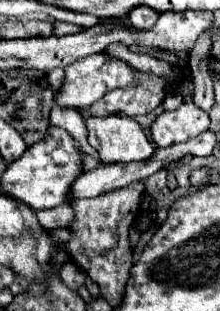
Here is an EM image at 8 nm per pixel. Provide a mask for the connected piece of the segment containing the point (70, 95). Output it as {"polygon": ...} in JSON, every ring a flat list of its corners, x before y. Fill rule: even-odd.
{"polygon":[[99,53,99,55,89,55,87,59,79,59,79,63,71,63,71,67,67,67,65,71,65,81,61,85,61,89,55,95,55,103,59,107,87,107,89,103,99,101,107,91,113,91,117,87,129,87,133,85,133,71,125,61,119,61,107,53]]}

